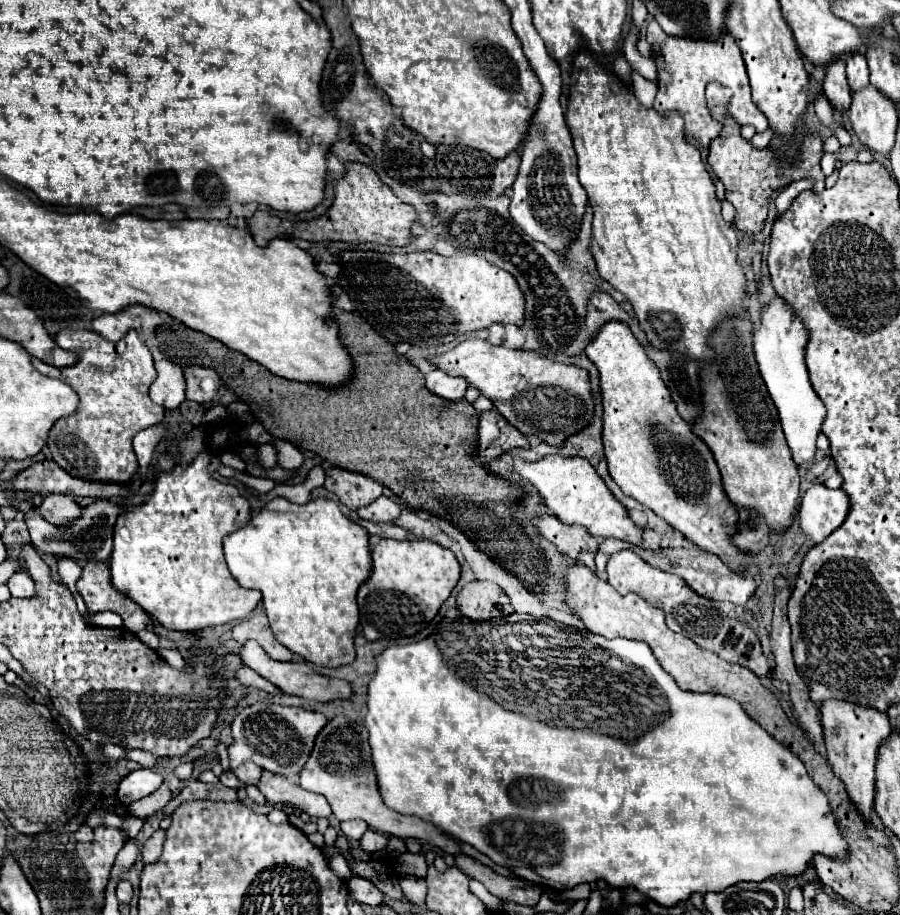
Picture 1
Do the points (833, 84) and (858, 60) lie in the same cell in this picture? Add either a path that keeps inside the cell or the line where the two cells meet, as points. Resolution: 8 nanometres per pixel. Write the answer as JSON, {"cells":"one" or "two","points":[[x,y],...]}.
{"cells":"two","points":[[844,58],[846,64],[847,82],[853,94]]}

